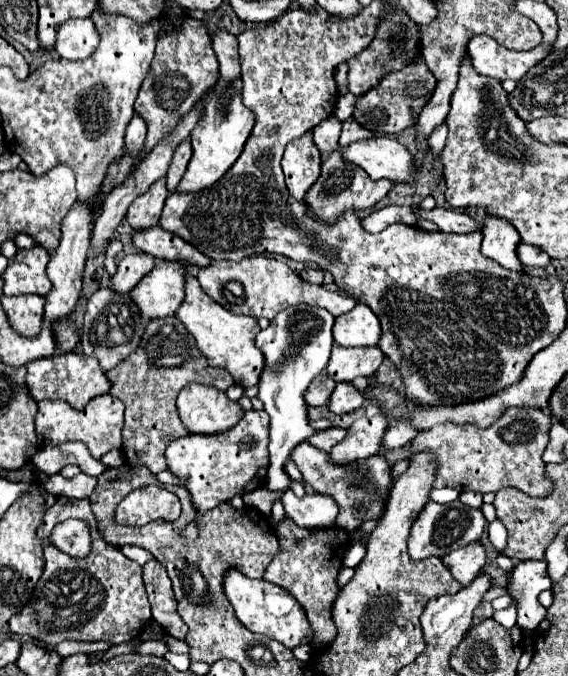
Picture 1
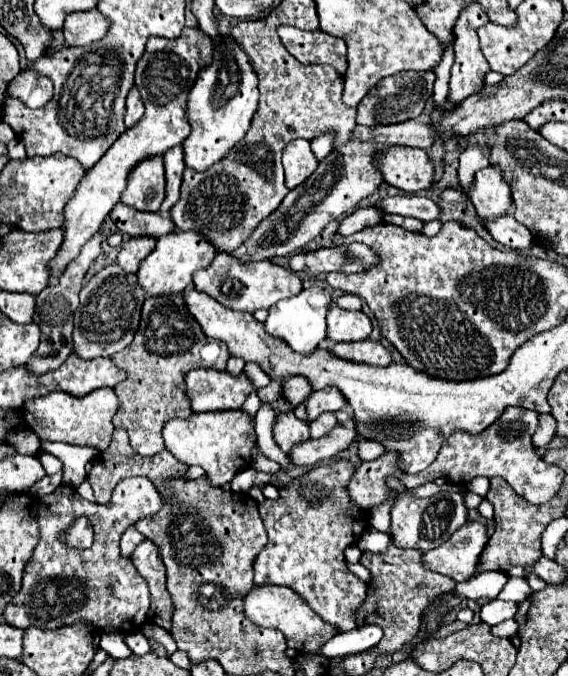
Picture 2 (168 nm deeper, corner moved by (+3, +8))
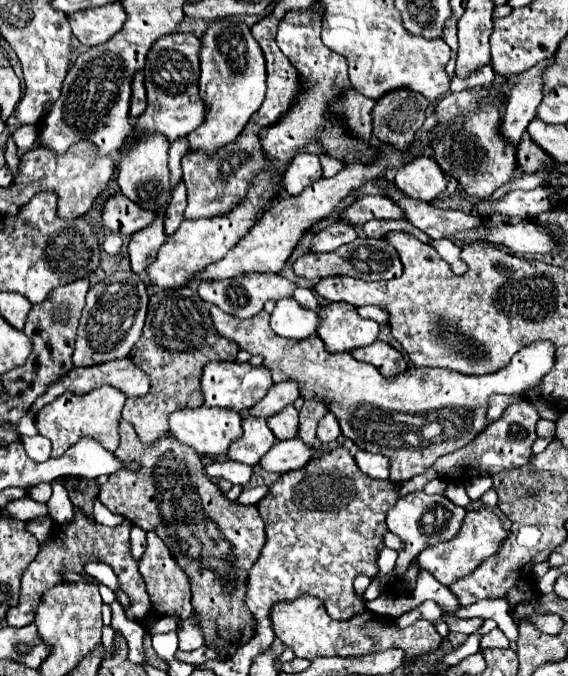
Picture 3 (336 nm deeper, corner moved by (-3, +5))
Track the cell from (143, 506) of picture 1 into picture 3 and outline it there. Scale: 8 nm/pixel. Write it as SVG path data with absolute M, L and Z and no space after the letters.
M74 508L74 520L68 524L56 524L52 528L52 532L46 536L38 556L30 562L30 566L24 570L22 574L22 594L20 594L20 602L18 606L10 608L6 614L6 622L8 626L28 626L34 622L34 612L40 604L40 596L44 592L48 592L48 588L54 588L56 584L66 582L64 580L64 572L84 572L84 566L88 562L104 562L108 564L114 574L118 576L118 582L122 592L126 592L126 596L130 598L128 608L124 608L124 614L128 620L134 622L144 622L144 618L150 616L152 612L152 604L144 586L144 578L138 572L138 562L132 558L130 554L130 542L128 542L128 534L130 534L132 522L128 518L122 520L122 524L110 528L110 526L102 526L96 520L84 516L84 512L80 512L78 508Z

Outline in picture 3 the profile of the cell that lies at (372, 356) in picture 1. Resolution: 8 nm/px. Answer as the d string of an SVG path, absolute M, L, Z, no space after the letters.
M376 340L368 348L356 348L350 352L356 360L368 362L376 366L384 376L396 376L406 370L406 360L398 350L394 350L390 344Z

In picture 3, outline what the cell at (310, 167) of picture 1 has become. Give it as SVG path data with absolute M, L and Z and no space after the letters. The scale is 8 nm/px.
M298 154L290 162L290 168L284 174L284 188L288 194L296 196L300 194L306 186L322 178L322 168L318 162L318 156L312 154Z

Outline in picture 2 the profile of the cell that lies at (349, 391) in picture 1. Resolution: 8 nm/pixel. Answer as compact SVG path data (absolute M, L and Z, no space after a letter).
M322 389L322 391L312 391L306 399L306 421L314 421L320 413L324 411L340 411L346 407L344 397L336 389Z

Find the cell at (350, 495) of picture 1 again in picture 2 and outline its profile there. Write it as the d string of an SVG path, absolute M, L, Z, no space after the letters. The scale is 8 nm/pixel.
M280 413L280 415L276 415L276 423L274 423L272 433L274 433L274 441L278 443L278 447L284 453L290 453L290 449L298 441L310 439L310 435L306 431L306 421L296 419L294 413Z

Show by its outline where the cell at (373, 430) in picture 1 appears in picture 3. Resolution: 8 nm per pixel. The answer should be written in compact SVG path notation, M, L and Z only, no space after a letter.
M300 438L276 442L272 450L262 458L260 466L268 472L292 472L304 468L308 462L312 462L318 456L318 448L304 444Z

